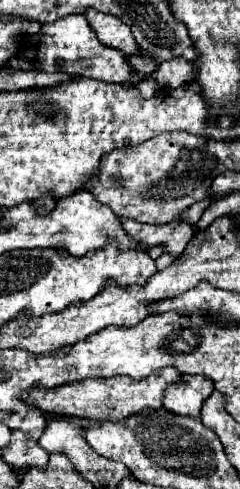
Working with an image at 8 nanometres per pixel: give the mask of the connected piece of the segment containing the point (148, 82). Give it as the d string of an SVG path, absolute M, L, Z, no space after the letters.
M154 77L142 79L142 81L138 83L138 91L140 91L142 99L152 99L154 93L156 93L156 79L154 79Z

